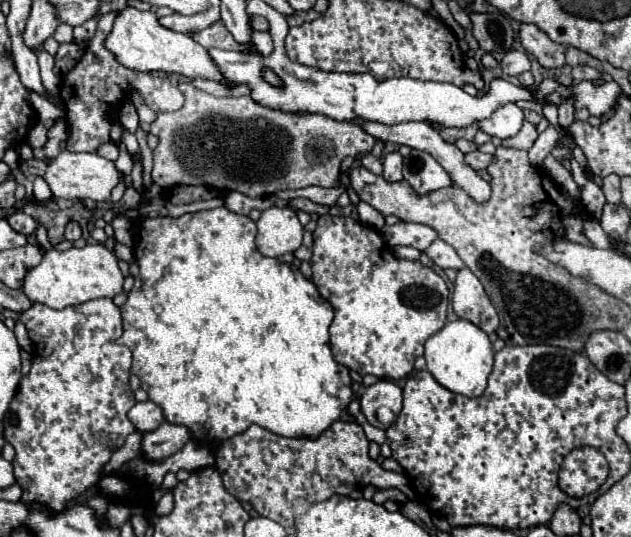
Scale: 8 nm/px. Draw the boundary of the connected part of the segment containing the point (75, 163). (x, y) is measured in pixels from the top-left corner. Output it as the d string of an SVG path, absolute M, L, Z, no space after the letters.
M61 152L53 162L47 162L45 158L43 160L27 160L27 162L21 162L19 168L23 170L25 176L33 174L33 176L43 176L53 192L55 198L79 198L79 200L85 200L85 198L91 198L95 202L105 202L109 200L109 194L111 190L121 182L123 174L115 168L115 162L99 156L99 154L75 154L75 152Z

